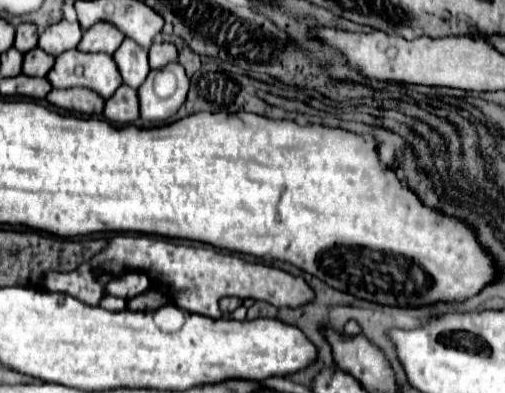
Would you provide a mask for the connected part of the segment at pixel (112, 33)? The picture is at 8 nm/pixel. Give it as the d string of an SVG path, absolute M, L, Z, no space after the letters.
M96 23L88 31L84 31L78 51L114 55L114 51L120 47L122 41L124 41L124 35L116 27L112 27L110 23Z

